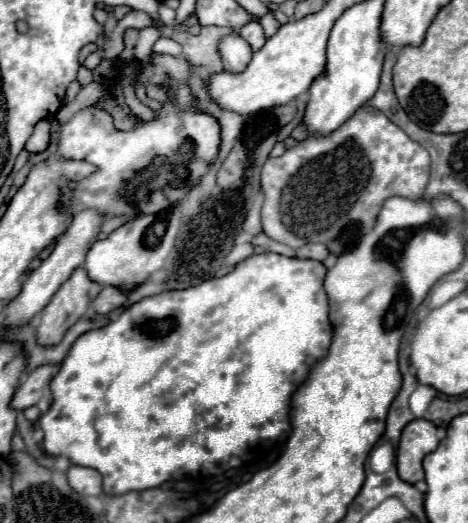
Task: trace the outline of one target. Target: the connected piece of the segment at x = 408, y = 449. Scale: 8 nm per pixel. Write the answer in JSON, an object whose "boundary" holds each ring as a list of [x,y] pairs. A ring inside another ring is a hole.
{"boundary":[[[414,419],[410,421],[404,431],[398,445],[398,457],[396,467],[400,479],[406,483],[418,483],[424,479],[422,471],[422,459],[432,453],[438,447],[436,427],[428,423],[426,419]]]}

